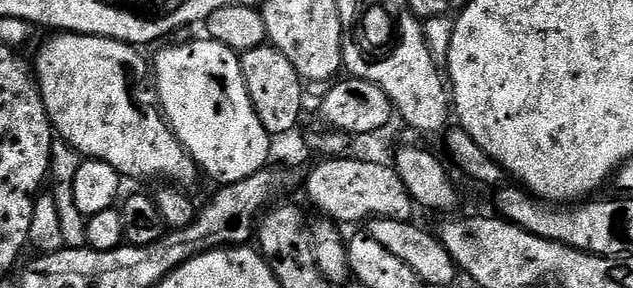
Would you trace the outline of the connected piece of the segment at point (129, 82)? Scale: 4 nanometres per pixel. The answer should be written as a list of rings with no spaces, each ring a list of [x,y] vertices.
[[[57,32],[37,50],[35,81],[41,91],[41,99],[53,125],[56,137],[95,162],[106,162],[115,168],[122,179],[165,178],[166,183],[189,188],[199,171],[195,160],[182,148],[173,134],[164,114],[155,105],[155,94],[151,89],[151,66],[141,59],[142,51],[127,42],[116,42],[113,38],[100,38],[94,34],[70,34]]]

